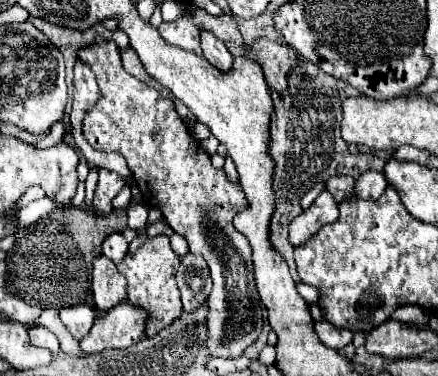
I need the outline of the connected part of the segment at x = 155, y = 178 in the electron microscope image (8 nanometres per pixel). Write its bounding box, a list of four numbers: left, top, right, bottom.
[75,40,263,357]

